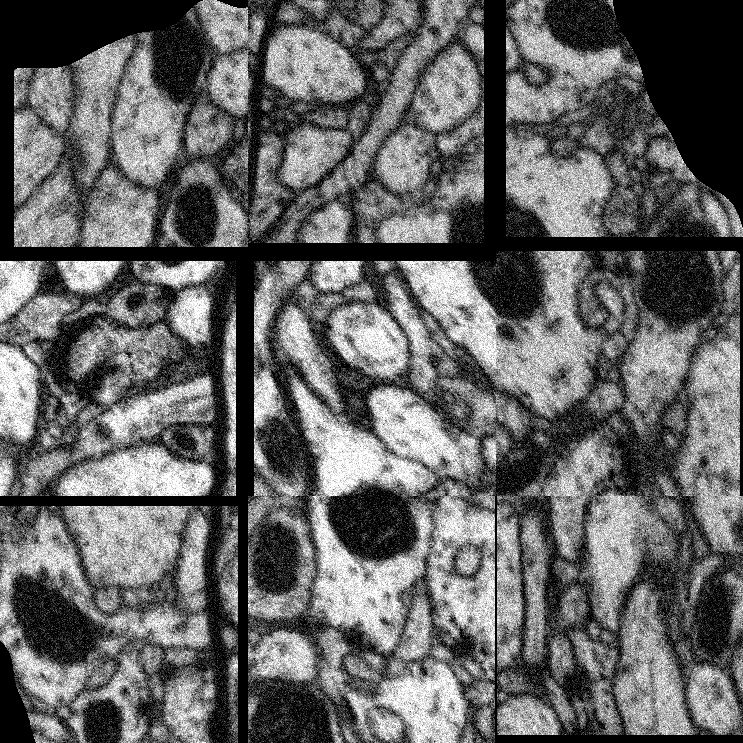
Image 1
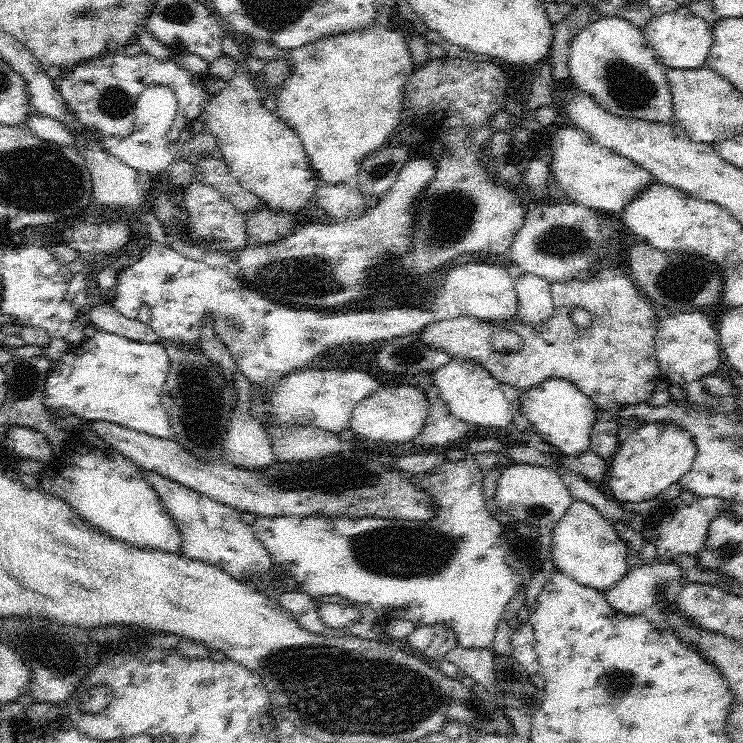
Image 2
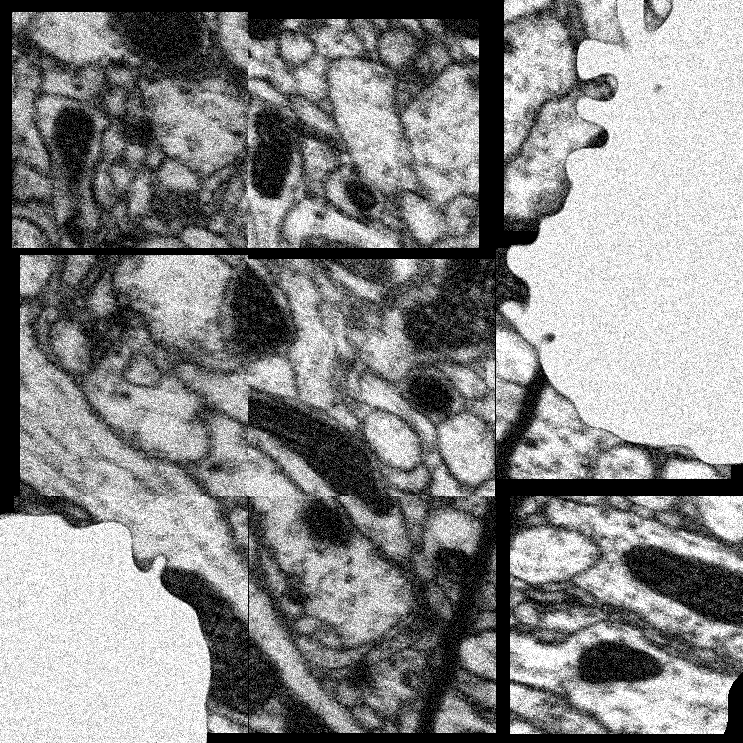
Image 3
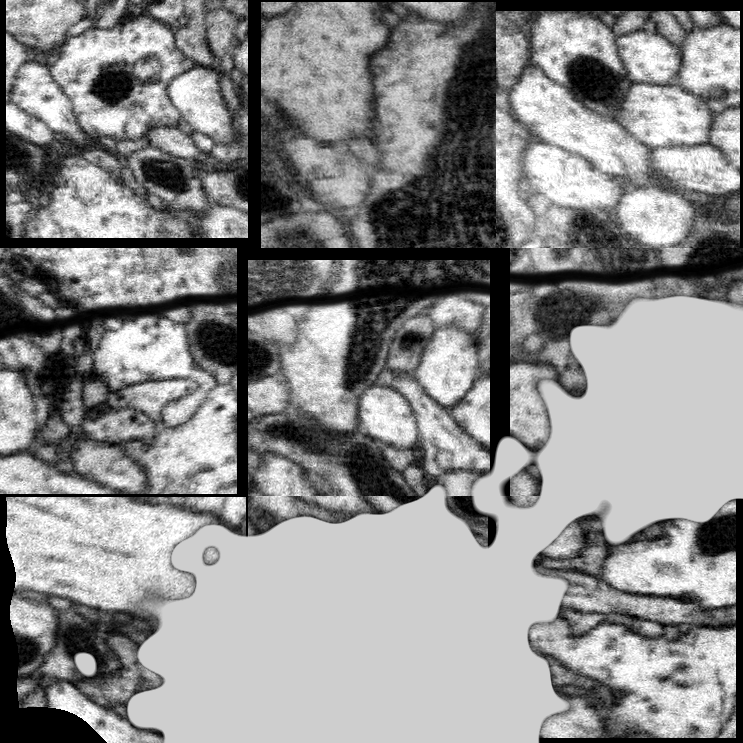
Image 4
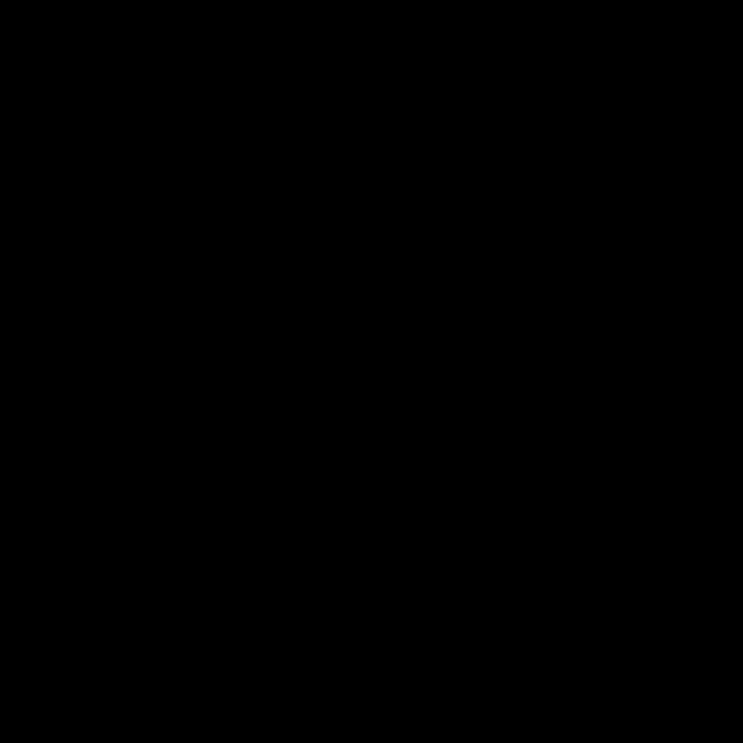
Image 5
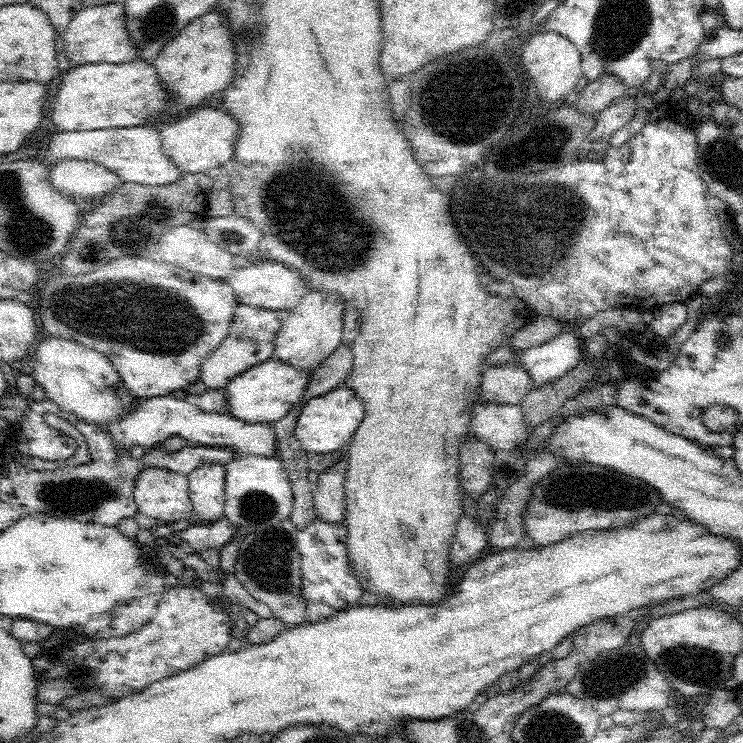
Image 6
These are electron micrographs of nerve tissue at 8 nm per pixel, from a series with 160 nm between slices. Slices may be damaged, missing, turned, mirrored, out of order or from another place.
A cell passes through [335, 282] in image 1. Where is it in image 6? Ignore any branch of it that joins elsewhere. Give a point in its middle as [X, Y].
[309, 336]

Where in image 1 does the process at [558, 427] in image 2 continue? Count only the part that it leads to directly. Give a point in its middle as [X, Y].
[313, 152]

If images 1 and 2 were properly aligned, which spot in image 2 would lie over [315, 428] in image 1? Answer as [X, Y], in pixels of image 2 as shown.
[327, 321]

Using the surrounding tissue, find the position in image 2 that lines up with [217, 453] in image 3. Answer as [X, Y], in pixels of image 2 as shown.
[216, 533]

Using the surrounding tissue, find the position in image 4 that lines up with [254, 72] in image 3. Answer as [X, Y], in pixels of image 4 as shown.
[132, 144]

